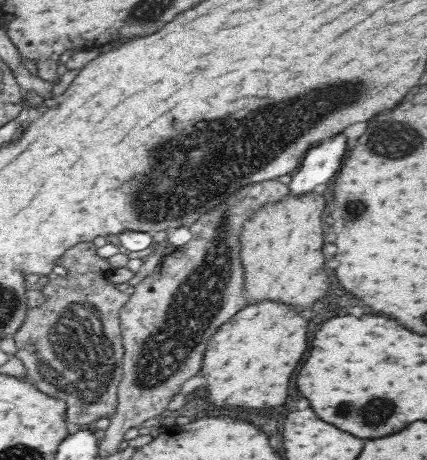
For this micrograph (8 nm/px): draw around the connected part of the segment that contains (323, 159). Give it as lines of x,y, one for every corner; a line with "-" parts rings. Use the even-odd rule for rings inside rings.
344,132
310,148
300,168
293,173
289,192
294,195
306,194
320,189
320,184
330,182
330,178
334,178
334,174
340,170
346,152
348,136

